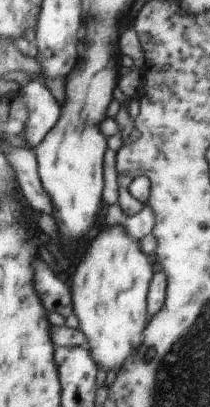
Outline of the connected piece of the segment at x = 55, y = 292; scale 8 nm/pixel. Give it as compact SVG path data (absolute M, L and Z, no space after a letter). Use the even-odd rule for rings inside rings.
M43 260L35 262L35 290L43 294L43 302L47 302L47 310L55 312L59 306L61 316L73 314L74 300L71 300L71 292L67 284L59 280Z

